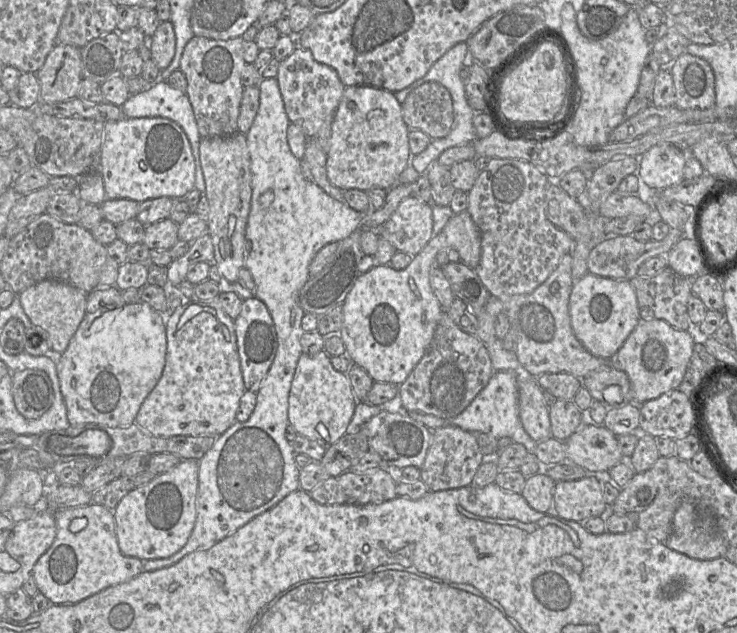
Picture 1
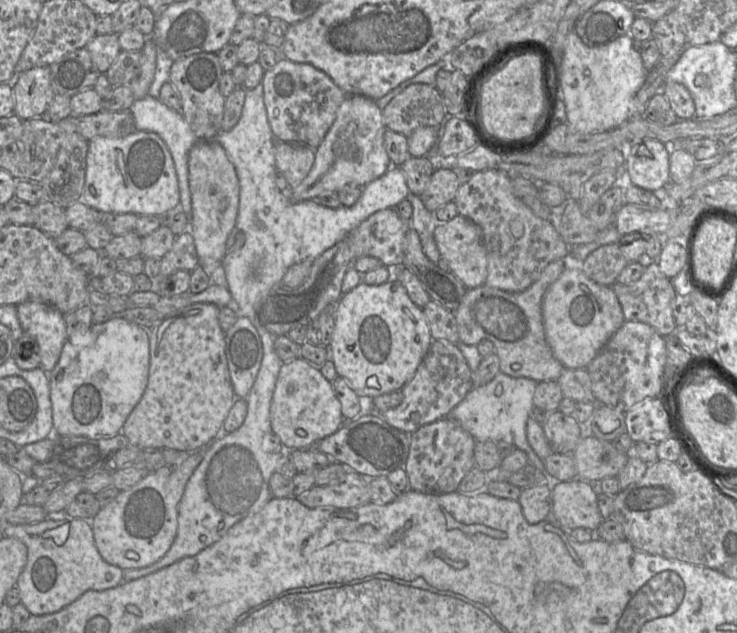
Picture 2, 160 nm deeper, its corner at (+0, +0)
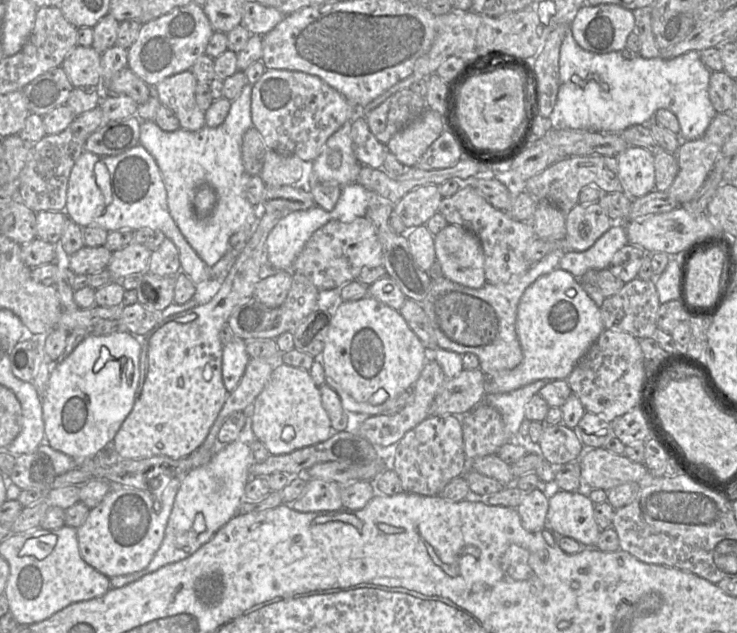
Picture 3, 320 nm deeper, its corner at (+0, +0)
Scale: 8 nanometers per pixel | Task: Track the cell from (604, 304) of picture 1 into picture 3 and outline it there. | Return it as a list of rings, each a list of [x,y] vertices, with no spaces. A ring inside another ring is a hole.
[[[557,267],[523,292],[516,318],[523,359],[514,369],[488,376],[485,394],[509,393],[538,380],[566,380],[604,330],[600,307],[582,287],[581,281]]]

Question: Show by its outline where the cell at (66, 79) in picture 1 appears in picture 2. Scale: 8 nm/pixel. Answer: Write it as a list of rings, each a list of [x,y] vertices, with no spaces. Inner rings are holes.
[[[35,67],[12,81],[14,114],[21,119],[40,117],[55,97],[50,81],[50,67]]]

